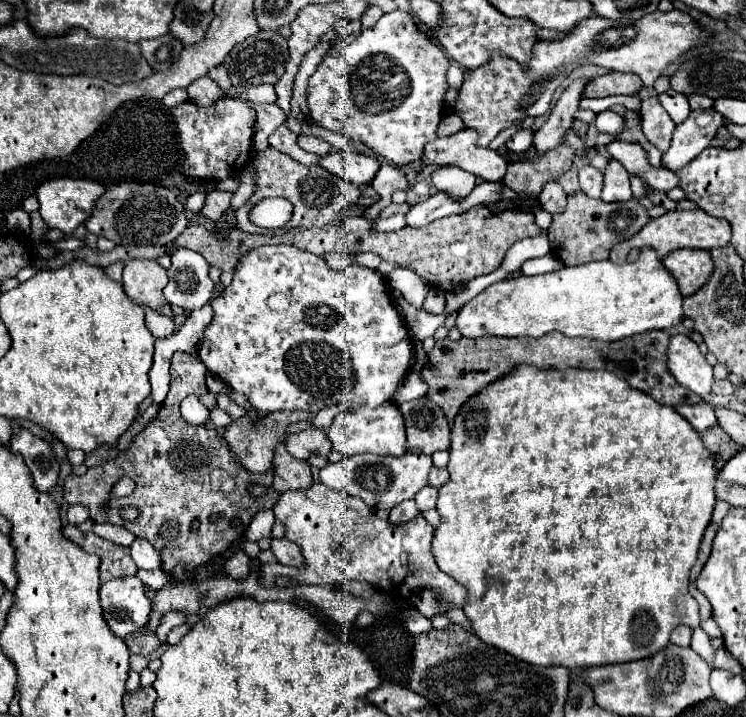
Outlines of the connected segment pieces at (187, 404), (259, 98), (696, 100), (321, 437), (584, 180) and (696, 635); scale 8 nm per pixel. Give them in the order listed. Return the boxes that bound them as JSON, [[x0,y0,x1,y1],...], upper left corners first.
[[181,395,209,425],[231,85,277,103],[687,93,713,109],[285,429,331,461],[579,167,603,199],[691,627,715,665]]

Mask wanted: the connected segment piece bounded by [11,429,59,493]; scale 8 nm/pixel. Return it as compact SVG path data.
M19 429L11 435L11 449L23 455L37 491L47 493L57 485L59 461L47 441L35 437L29 429Z

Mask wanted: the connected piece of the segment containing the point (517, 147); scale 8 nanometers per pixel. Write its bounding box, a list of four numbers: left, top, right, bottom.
[506,129,533,153]

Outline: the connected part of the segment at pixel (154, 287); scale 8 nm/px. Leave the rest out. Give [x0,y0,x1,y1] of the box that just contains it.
[121,261,167,311]

